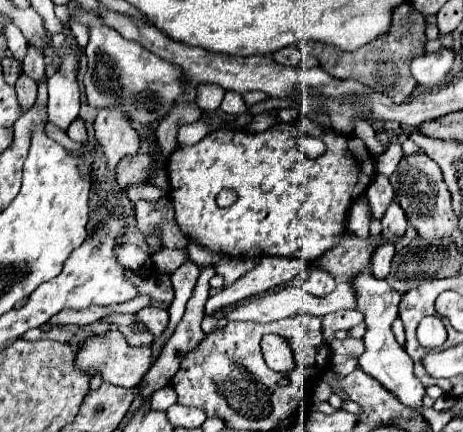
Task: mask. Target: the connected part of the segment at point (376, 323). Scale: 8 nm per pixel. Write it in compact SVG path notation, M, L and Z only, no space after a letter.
M362 271L360 275L356 275L352 279L352 285L356 289L358 295L358 311L364 313L364 323L368 325L368 331L364 335L364 343L366 343L366 351L364 355L358 359L358 367L368 373L370 377L374 377L384 389L388 389L404 407L420 413L422 407L422 399L424 399L424 387L422 383L416 379L416 375L412 373L412 359L408 357L408 353L396 343L394 333L392 333L392 321L398 317L398 307L402 301L402 293L394 291L384 279L374 279L372 273Z

